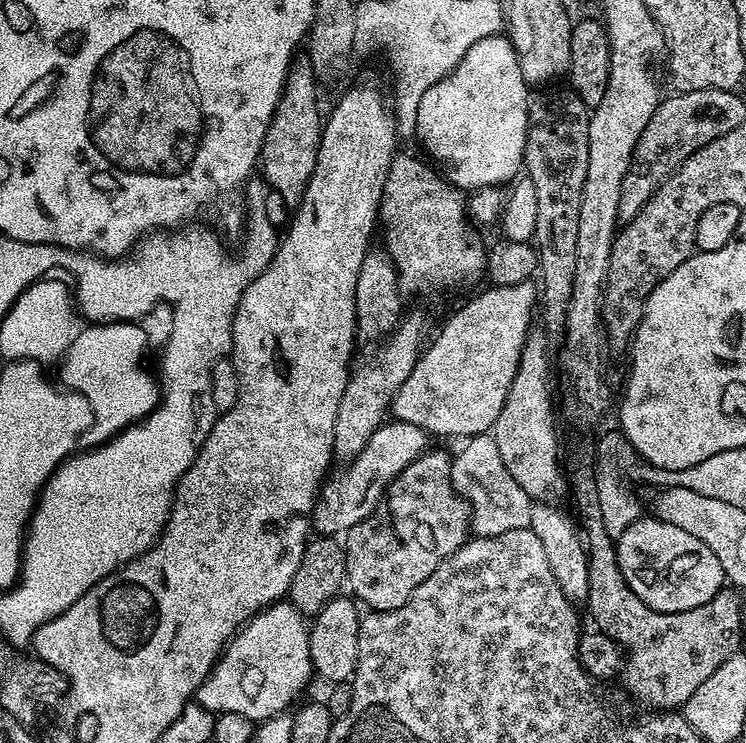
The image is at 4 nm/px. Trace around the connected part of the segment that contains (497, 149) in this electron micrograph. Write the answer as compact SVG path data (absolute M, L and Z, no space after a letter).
M491 34L474 42L455 68L422 94L414 127L431 159L448 167L447 179L457 188L504 186L524 168L529 99L530 85L524 80L511 39Z

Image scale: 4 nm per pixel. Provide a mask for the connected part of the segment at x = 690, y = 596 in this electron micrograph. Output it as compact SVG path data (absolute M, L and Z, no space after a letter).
M659 518L632 521L616 540L616 557L624 580L646 606L659 612L694 610L725 587L726 577L719 558L694 534Z

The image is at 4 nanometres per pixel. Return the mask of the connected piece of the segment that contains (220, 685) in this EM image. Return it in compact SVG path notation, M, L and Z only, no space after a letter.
M291 602L268 605L229 640L216 667L196 691L195 703L213 714L242 714L253 722L281 715L308 679L313 679L309 631L306 617Z

